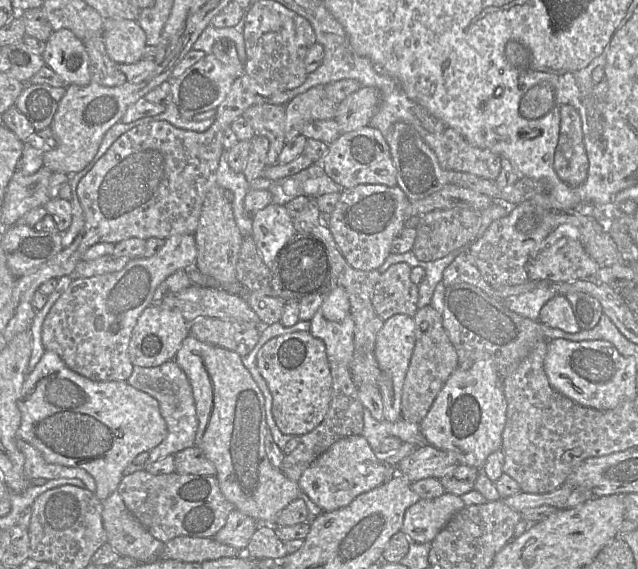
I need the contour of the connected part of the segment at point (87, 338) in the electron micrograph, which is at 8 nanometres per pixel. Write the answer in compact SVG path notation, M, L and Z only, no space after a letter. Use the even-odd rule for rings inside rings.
M173 235L165 239L161 250L150 258L134 258L118 272L73 279L66 291L52 306L42 325L42 343L46 350L56 352L73 371L94 381L127 381L133 371L128 356L132 331L141 313L154 300L157 287L178 270L195 266L197 258L195 236Z

